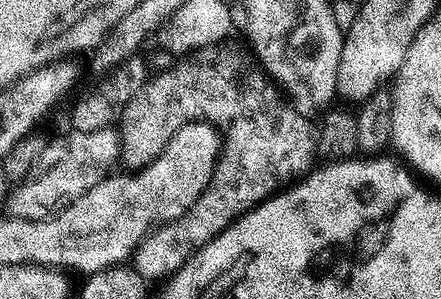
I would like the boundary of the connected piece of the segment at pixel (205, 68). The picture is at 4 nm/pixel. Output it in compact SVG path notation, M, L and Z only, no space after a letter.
M232 43L215 44L200 52L191 53L172 62L165 72L160 72L157 76L156 73L149 75L142 90L138 90L138 94L134 94L134 98L130 98L130 102L119 109L119 163L125 164L128 167L125 169L128 170L139 170L158 158L166 142L170 142L170 138L174 138L174 134L178 134L178 130L182 130L182 126L187 124L211 124L219 132L222 141L216 168L198 202L194 202L194 206L190 206L186 214L174 218L169 224L153 228L132 253L131 267L149 282L167 281L195 252L218 238L218 234L222 234L222 230L226 230L240 216L245 216L269 196L275 196L277 192L307 176L317 159L317 133L314 131L313 121L303 116L300 109L286 99L283 91L269 79L257 57L247 47L239 48Z

